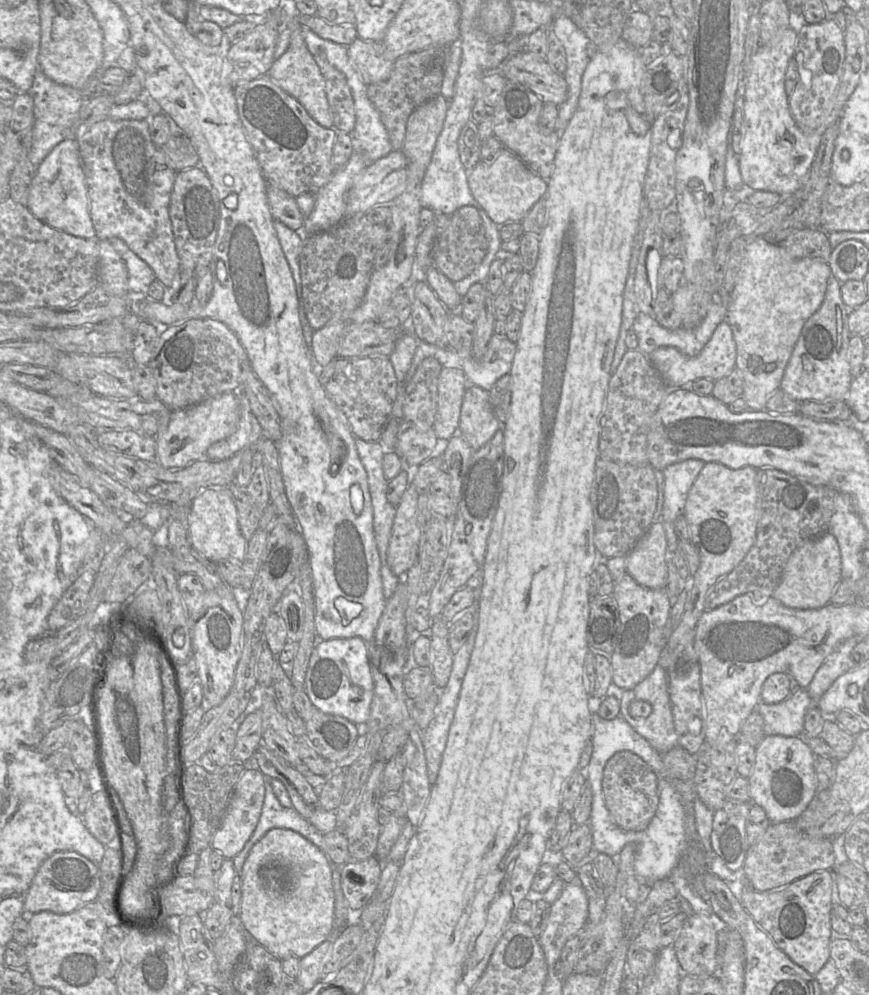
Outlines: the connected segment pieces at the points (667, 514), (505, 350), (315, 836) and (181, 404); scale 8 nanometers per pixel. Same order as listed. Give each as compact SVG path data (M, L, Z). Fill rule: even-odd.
M687 459L671 464L662 470L664 476L664 502L660 522L665 530L668 552L677 550L678 537L675 532L674 522L678 516L684 514L689 490L705 463L698 459Z
M493 334L487 344L486 352L480 359L475 359L471 350L452 351L446 348L440 348L436 345L429 344L425 341L418 341L418 347L415 351L410 369L408 370L405 380L398 382L397 397L392 408L392 417L397 420L403 420L403 405L405 400L405 388L411 381L419 364L427 357L437 359L443 367L454 367L461 369L466 377L468 385L481 387L490 393L495 382L502 376L509 374L512 368L512 362L516 352L516 343L510 341L506 336Z
M265 776L265 798L258 824L244 848L232 859L235 870L240 873L244 862L256 842L273 828L291 829L324 850L324 834L303 818L293 807L281 805L271 787L272 777Z
M192 318L186 320L183 324L174 324L167 327L157 338L152 357L147 364L155 377L156 381L156 398L159 399L166 407L171 410L179 410L205 402L212 398L218 397L227 392L237 394L239 387L242 387L242 372L250 369L248 355L235 333L223 322L212 318Z

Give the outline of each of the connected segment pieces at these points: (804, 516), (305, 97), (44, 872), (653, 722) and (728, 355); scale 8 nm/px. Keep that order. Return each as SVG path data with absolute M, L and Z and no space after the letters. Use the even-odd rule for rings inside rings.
M773 467L757 468L756 486L760 519L755 543L740 564L718 580L706 595L705 610L713 610L742 594L772 596L793 551L802 543L829 532L838 493L835 489L812 485Z
M281 15L278 26L285 26L290 30L290 43L284 54L273 61L268 75L282 90L298 100L308 114L322 127L333 127L333 118L327 101L325 91L325 80L320 72L320 68L315 62L313 55L301 35L301 24L294 16Z
M59 851L46 858L39 866L24 901L23 915L42 911L68 914L95 901L100 891L99 865L75 851Z
M657 665L654 670L633 689L617 691L620 701L620 715L638 734L645 738L660 754L678 746L678 735L675 731L671 702L668 693L668 677L666 670ZM633 700L643 700L651 705L651 713L647 717L634 718L629 713L629 705Z
M727 321L721 322L701 352L695 357L682 354L670 346L659 347L648 355L669 388L680 388L701 378L716 381L729 375L736 367L737 348L732 329Z

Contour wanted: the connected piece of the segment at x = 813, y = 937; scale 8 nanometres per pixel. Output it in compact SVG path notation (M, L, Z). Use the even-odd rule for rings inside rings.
M831 870L815 871L784 888L755 891L746 887L738 901L775 945L809 974L814 976L830 959L830 942L834 937L830 912L832 905L839 902Z

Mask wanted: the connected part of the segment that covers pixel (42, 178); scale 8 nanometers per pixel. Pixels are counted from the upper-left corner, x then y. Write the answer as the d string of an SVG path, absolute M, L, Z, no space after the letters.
M75 138L57 144L40 163L30 186L27 207L38 219L58 230L81 238L96 238L86 176Z

